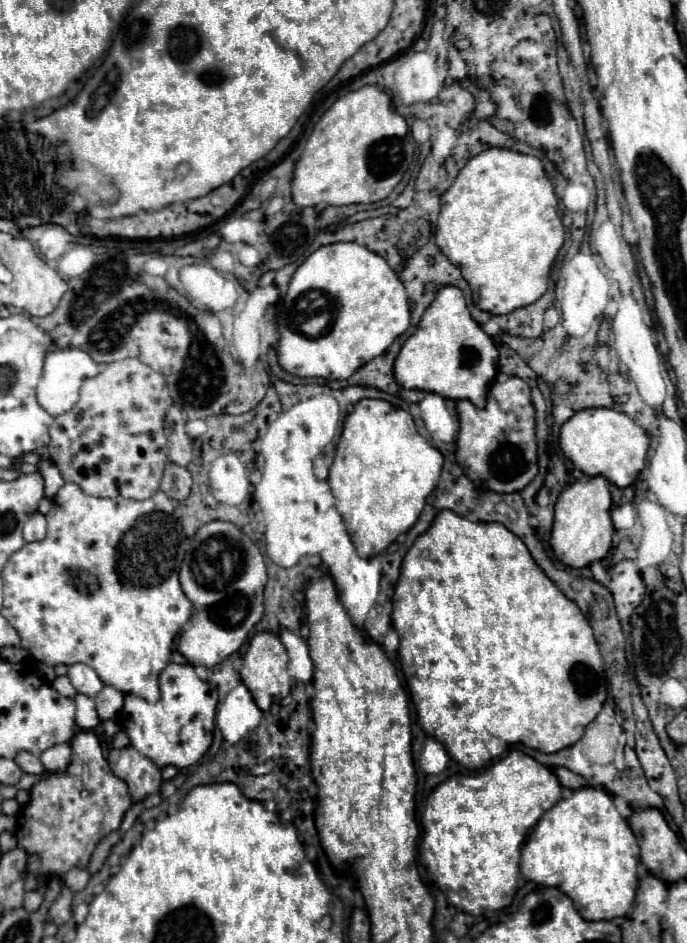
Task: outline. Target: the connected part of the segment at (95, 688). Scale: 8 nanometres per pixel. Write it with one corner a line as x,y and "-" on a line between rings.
74,663
70,665
68,669
68,679
70,683
74,685
74,689
82,695
88,695
88,697
94,697
102,687
104,683
100,681
100,677
96,675
96,671
84,663

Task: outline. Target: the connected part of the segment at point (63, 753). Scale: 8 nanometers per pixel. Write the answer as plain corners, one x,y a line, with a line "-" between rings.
62,743
62,745
54,745
54,747
46,749
40,755
40,761
46,767
46,771
64,771
68,761
70,761
70,755
72,755
70,745

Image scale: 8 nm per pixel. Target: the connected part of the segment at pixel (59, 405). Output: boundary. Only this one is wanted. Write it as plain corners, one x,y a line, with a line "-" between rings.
64,349
64,351
50,351
46,355
44,361
44,369
42,369
42,377
40,383
36,387
36,397
38,403
50,413
50,415
62,415
66,413
70,407
74,407
74,403
78,401
78,389
84,383
84,379
98,375
98,365
90,359
90,355
86,355
86,351
82,349

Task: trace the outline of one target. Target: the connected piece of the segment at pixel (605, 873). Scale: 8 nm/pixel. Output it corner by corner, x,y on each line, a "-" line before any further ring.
582,787
548,809
522,847
520,873
544,887
558,887
574,901
586,921
624,917
638,886
638,841
628,821
616,811
606,789

